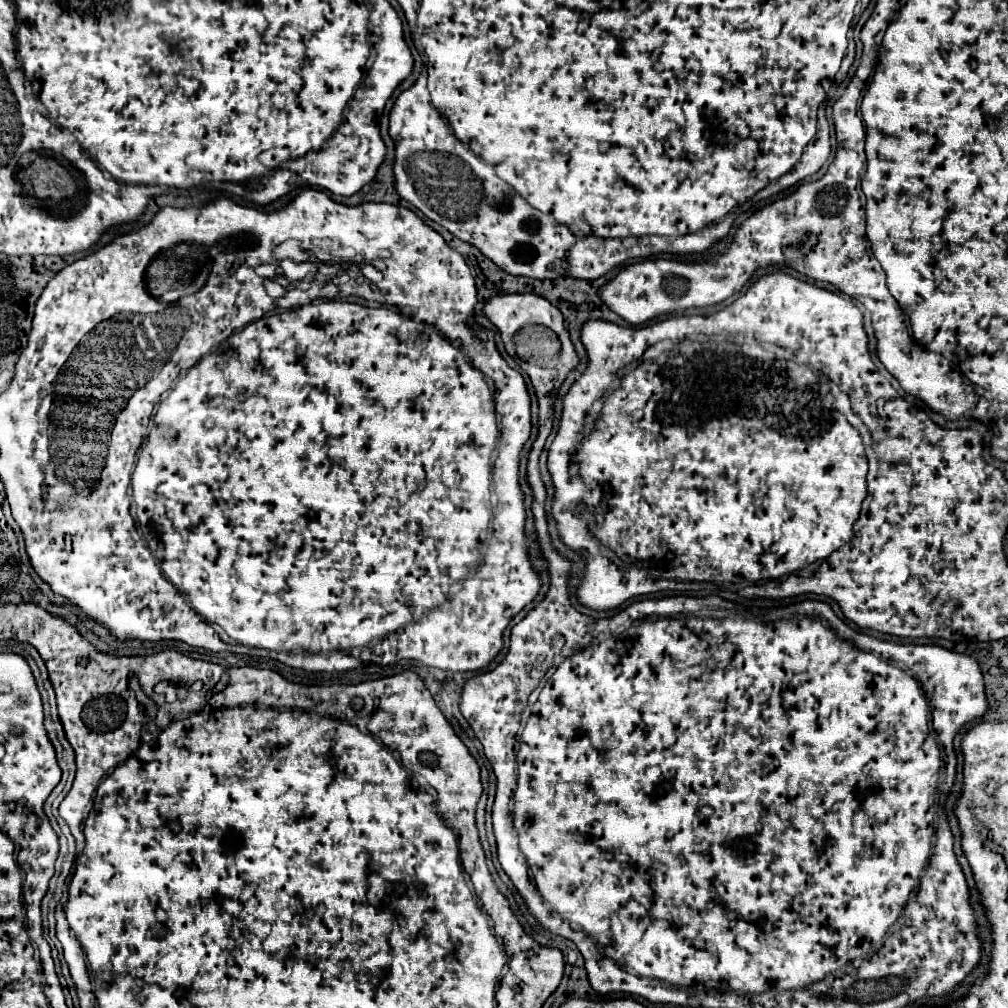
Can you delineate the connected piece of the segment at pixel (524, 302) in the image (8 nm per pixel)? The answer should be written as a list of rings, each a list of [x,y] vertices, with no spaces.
[[[505,294],[505,296],[493,296],[491,300],[487,300],[483,312],[485,312],[487,318],[499,328],[501,338],[503,338],[505,344],[513,344],[515,334],[517,334],[521,328],[529,326],[529,324],[543,324],[543,326],[551,328],[551,330],[559,336],[559,340],[561,340],[561,344],[563,344],[563,350],[561,350],[561,354],[559,354],[555,360],[563,358],[567,370],[575,370],[575,368],[579,366],[579,354],[577,354],[577,350],[575,350],[575,344],[571,342],[569,330],[567,330],[567,326],[565,326],[565,318],[563,318],[561,310],[555,308],[549,300],[545,300],[545,298],[537,296],[537,294]]]

